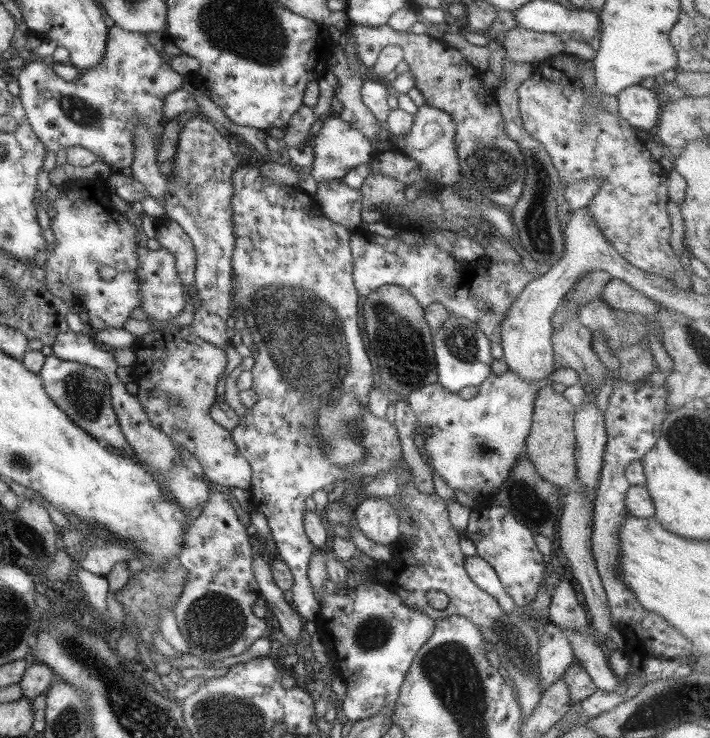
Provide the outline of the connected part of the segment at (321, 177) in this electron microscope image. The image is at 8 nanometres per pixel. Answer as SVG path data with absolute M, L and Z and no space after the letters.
M332 114L324 118L324 124L320 132L312 138L312 143L314 143L314 162L311 168L312 176L317 183L343 178L352 168L370 162L374 153L371 141L362 132L352 128L340 116Z

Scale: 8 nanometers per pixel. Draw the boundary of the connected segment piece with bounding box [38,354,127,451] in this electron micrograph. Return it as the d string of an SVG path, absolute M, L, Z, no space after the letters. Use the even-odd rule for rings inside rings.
M52 354L45 357L44 366L40 368L38 375L42 379L46 395L76 427L115 449L123 451L127 447L127 439L113 410L110 382L102 370L80 362L60 360Z

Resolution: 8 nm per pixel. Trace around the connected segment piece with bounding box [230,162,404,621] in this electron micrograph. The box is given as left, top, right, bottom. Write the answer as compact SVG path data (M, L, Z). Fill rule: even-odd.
M245 162L243 165L234 170L232 174L232 185L234 185L234 199L232 206L232 223L234 223L234 231L236 231L236 244L233 257L231 258L231 267L234 271L234 278L232 280L232 307L237 310L239 307L243 308L244 320L248 324L248 330L252 336L253 349L250 346L252 357L254 358L254 365L251 368L253 375L252 390L256 392L258 396L257 404L252 408L248 409L248 413L241 418L241 424L238 424L237 428L230 431L232 439L236 444L238 450L245 456L246 461L250 464L252 470L251 488L248 490L251 499L251 503L254 505L254 509L258 512L265 514L268 524L272 530L272 537L278 547L280 560L287 563L293 576L294 586L292 587L292 605L295 611L306 618L306 620L316 621L320 612L320 603L316 600L316 594L313 589L313 579L308 574L308 568L310 568L310 560L313 558L312 554L318 548L312 545L312 542L308 539L304 530L304 512L305 512L305 500L310 498L316 490L322 490L324 486L332 484L339 480L346 480L351 474L359 474L363 476L366 483L370 483L374 478L382 477L385 473L388 473L391 469L400 470L401 463L403 462L402 449L399 435L395 426L392 426L386 418L378 419L375 418L368 409L367 402L369 401L368 395L373 389L374 375L372 370L372 364L368 358L368 352L366 352L366 346L362 340L362 334L360 334L360 326L358 326L358 298L360 295L354 287L354 275L352 275L352 268L354 268L354 259L352 259L352 253L350 248L350 240L353 235L350 230L344 228L340 224L332 222L324 212L318 211L319 206L315 203L314 198L305 193L298 186L288 186L284 183L277 184L272 180L262 176L260 168L250 167ZM346 393L356 393L359 404L361 404L361 416L355 420L359 428L359 442L364 448L364 456L362 463L359 463L354 469L347 469L346 471L341 470L339 467L333 466L326 456L326 452L321 449L321 444L317 437L313 436L313 428L315 428L315 422L317 419L317 412L323 408L323 406L331 406L330 401L339 400Z

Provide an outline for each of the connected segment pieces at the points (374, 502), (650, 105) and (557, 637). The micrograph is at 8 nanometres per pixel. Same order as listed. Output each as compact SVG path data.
M364 498L355 509L356 521L369 540L381 546L392 546L401 539L398 507L386 499Z
M646 83L628 86L617 97L622 118L635 128L653 132L661 113L653 85Z
M548 623L539 635L538 667L540 667L541 688L547 690L562 678L570 664L575 662L570 639L555 624Z

